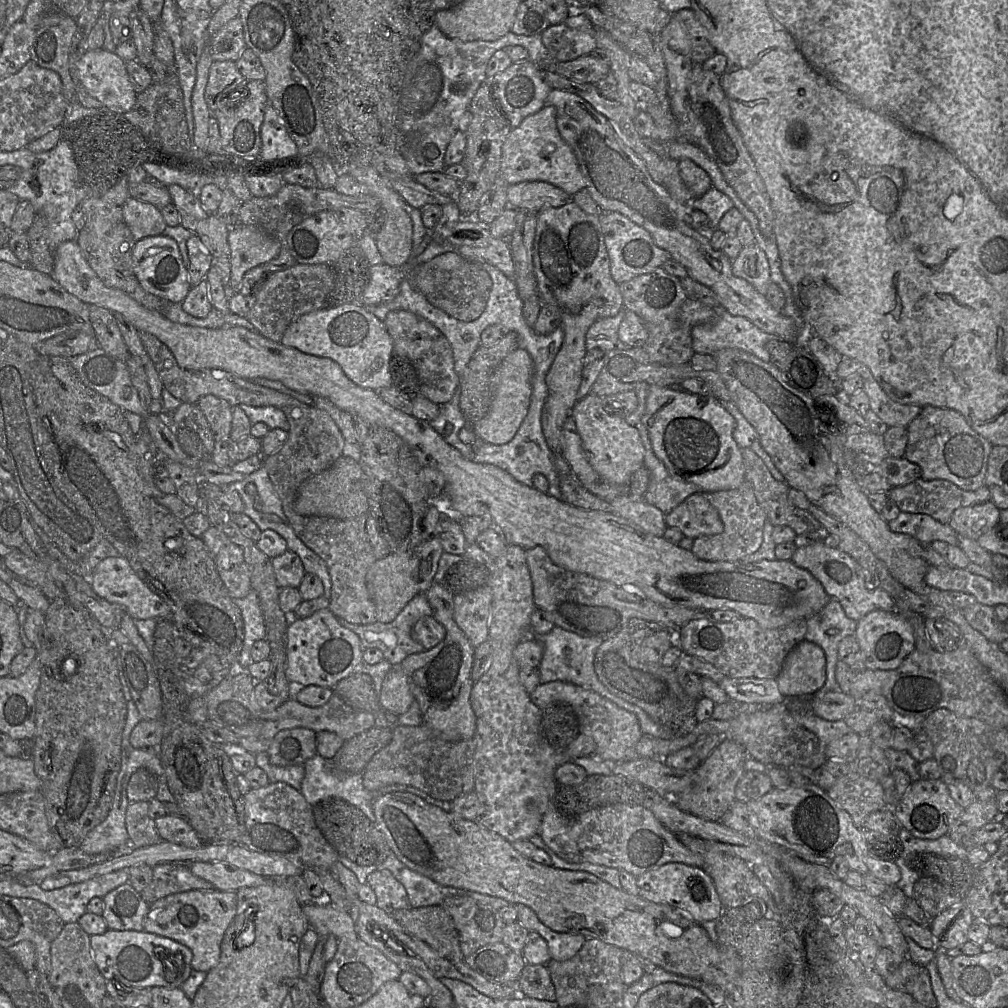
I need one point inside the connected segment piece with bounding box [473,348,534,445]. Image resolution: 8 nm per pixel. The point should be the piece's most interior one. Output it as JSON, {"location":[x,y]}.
{"location":[511,382]}

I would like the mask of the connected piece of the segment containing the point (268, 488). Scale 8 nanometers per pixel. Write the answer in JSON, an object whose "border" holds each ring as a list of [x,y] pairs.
{"border":[[[264,466],[252,474],[246,475],[245,483],[245,490],[247,493],[251,496],[255,496],[254,506],[255,502],[263,503],[263,513],[275,514],[282,519],[286,519],[282,508],[282,501],[278,496]]]}

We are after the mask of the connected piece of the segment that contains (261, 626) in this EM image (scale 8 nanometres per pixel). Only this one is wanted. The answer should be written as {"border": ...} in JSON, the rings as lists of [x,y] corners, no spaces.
{"border":[[[251,590],[246,597],[235,600],[235,602],[241,611],[245,629],[244,643],[237,660],[237,669],[246,670],[252,662],[251,648],[256,641],[265,639],[266,626],[259,598],[254,590]]]}

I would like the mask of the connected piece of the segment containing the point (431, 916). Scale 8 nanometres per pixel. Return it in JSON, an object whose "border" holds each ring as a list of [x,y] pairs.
{"border":[[[442,905],[409,907],[390,914],[408,933],[424,941],[439,955],[452,961],[464,961],[458,930]]]}

